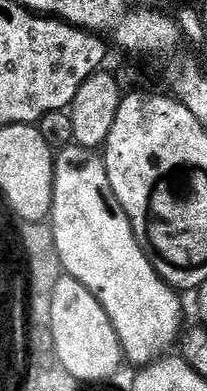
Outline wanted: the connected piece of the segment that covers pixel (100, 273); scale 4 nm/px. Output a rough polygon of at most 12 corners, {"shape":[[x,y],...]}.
{"shape":[[56,153],[51,231],[128,363],[182,339],[104,159]]}

